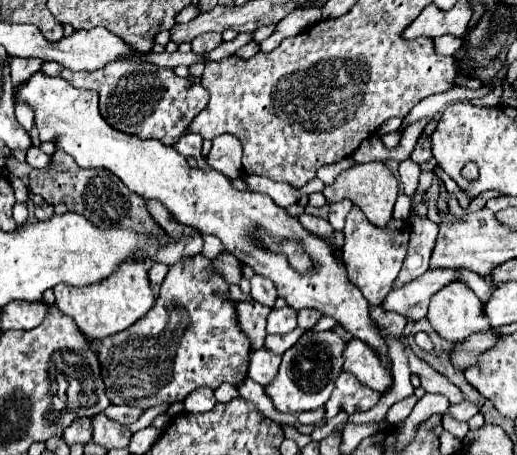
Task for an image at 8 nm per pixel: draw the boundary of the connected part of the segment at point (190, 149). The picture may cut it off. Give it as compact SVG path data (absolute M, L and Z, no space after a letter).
M188 133L184 135L182 139L178 139L174 145L172 145L178 153L182 153L186 159L194 157L198 161L198 167L200 169L208 169L210 165L206 163L204 155L202 155L202 137L198 137L196 133Z

